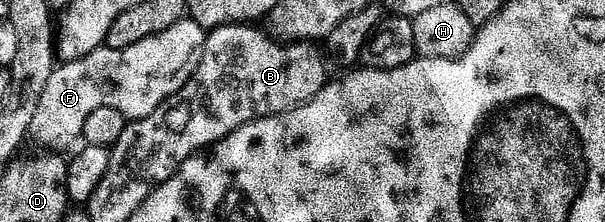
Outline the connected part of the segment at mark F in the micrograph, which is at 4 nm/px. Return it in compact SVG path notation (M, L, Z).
M183 17L168 30L125 46L122 50L103 47L76 62L63 62L53 70L40 95L40 105L36 109L36 115L31 118L29 131L31 142L44 145L46 147L43 148L46 149L64 149L60 147L70 146L83 136L88 117L103 105L120 111L127 121L134 122L148 118L157 111L158 104L171 96L172 98L177 96L196 74L207 36L205 28L190 17Z

